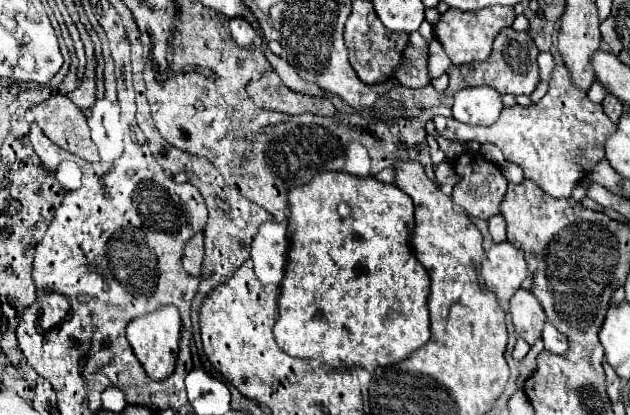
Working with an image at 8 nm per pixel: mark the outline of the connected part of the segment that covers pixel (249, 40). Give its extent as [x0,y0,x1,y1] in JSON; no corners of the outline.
[229,17,257,47]

